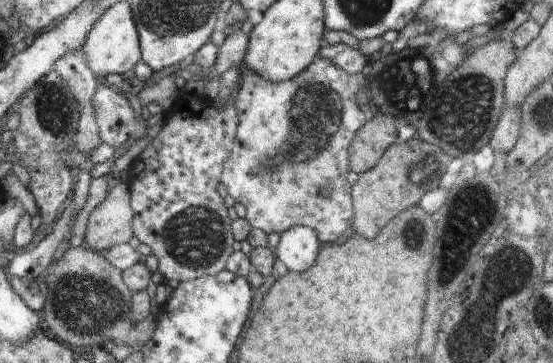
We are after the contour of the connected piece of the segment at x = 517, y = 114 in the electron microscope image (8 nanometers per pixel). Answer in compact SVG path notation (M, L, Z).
M521 106L505 108L502 116L500 117L499 124L493 130L493 136L491 136L491 149L494 154L508 154L517 143L520 123L522 120Z

